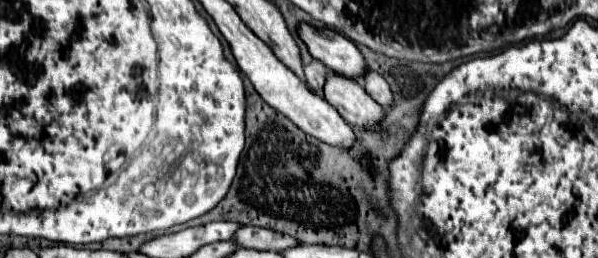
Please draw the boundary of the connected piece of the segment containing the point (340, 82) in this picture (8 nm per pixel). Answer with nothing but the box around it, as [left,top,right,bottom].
[324,71,384,129]

